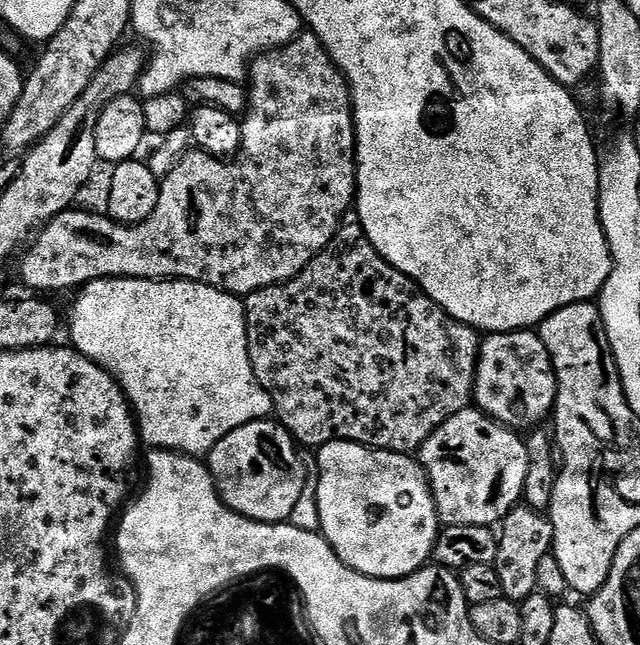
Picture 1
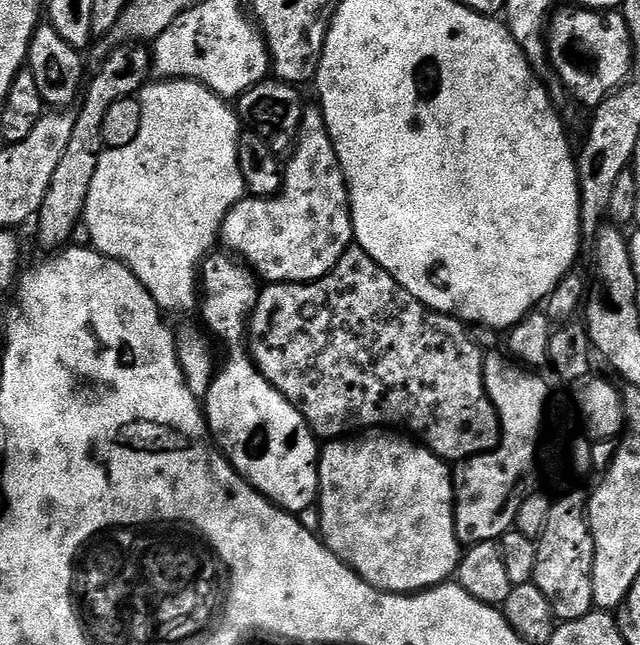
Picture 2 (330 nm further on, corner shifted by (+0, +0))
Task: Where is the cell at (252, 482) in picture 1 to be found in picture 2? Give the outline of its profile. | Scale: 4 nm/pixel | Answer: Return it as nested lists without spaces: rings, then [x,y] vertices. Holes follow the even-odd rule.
[[[213,251],[202,265],[202,303],[198,312],[204,315],[205,326],[224,340],[232,355],[225,364],[223,361],[206,397],[208,431],[215,447],[243,480],[277,508],[299,514],[313,507],[320,494],[321,445],[306,418],[245,354],[248,322],[261,291],[256,273],[227,251]]]

